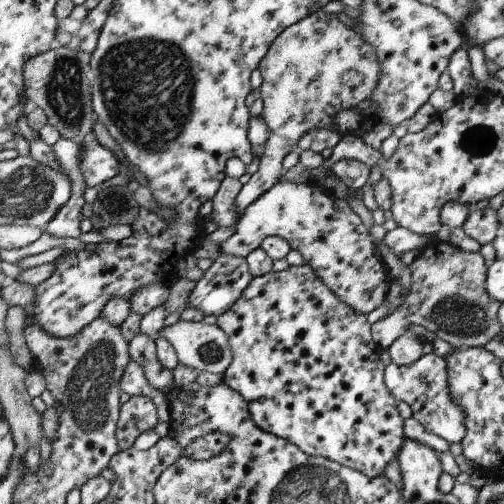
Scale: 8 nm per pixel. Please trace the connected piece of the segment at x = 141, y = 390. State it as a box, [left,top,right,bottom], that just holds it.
[121,361,168,420]

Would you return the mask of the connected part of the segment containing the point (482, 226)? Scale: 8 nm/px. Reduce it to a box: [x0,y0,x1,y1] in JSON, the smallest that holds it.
[461,207,501,245]

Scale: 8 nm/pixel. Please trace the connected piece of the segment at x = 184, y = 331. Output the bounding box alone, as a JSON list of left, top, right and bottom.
[160,318,233,375]

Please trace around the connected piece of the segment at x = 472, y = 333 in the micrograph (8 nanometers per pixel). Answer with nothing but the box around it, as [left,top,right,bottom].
[371,240,502,349]

